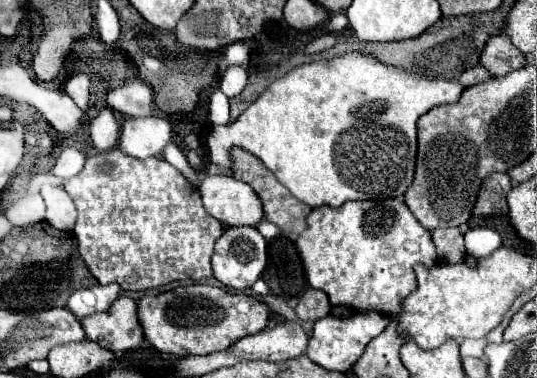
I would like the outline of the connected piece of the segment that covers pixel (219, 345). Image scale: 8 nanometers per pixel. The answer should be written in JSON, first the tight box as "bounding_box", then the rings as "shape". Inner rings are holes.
{"bounding_box":[139,285,269,357],"shape":[[[187,285],[177,291],[145,295],[139,303],[139,323],[147,341],[161,353],[175,357],[211,355],[229,349],[235,341],[267,329],[269,307],[245,293],[227,293],[211,285]]]}

